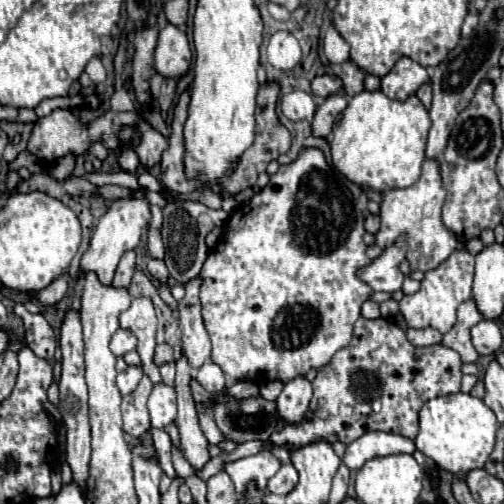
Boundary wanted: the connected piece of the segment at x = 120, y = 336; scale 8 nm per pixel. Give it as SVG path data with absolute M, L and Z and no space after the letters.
M117 329L115 331L115 335L113 335L113 339L111 339L111 351L117 355L117 357L121 357L123 353L127 353L127 351L133 351L137 347L137 337L129 331L129 329Z

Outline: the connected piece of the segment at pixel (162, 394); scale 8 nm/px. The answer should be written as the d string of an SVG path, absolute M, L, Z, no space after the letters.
M155 383L147 401L147 409L151 417L151 427L163 429L169 423L173 423L177 415L177 401L173 387L165 383Z

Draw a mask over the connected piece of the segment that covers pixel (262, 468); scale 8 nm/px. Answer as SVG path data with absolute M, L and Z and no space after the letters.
M263 449L257 455L251 455L251 457L233 461L233 463L227 463L225 471L231 477L231 481L235 481L237 493L243 493L245 485L251 479L257 479L257 485L261 489L265 489L267 481L279 471L279 467L281 467L281 461L271 451Z

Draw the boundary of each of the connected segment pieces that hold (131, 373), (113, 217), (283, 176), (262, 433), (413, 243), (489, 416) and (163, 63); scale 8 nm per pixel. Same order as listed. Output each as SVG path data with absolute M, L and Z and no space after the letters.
M129 365L125 371L117 373L117 387L121 391L121 395L127 395L131 391L135 391L135 387L139 385L141 377L143 377L143 367L141 365Z
M135 189L129 197L113 201L111 207L107 209L107 213L99 219L99 223L95 225L95 229L91 233L89 249L85 251L85 255L81 259L81 269L83 271L95 271L97 277L105 285L109 285L113 281L113 275L115 275L115 269L117 269L121 255L139 245L141 235L143 235L145 227L149 225L149 221L151 221L151 203L145 197L143 189Z
M307 147L299 153L299 157L289 163L289 165L281 165L279 171L275 175L271 175L267 187L263 187L257 195L251 197L251 201L241 203L229 217L227 221L227 229L225 235L221 237L221 241L209 251L209 257L201 269L203 273L203 285L201 285L201 303L203 303L203 321L207 327L207 333L211 337L213 343L213 351L211 351L211 359L213 363L217 363L225 375L229 375L231 379L237 381L249 381L255 385L265 385L271 381L291 381L297 375L307 375L309 369L319 369L323 365L327 365L327 361L331 361L331 357L343 349L343 345L349 345L351 341L351 333L353 333L353 323L359 319L361 315L361 305L363 301L369 299L371 295L371 287L363 285L363 281L359 281L355 269L359 269L359 265L367 265L369 257L365 255L365 243L363 243L363 215L359 211L355 211L355 203L353 203L353 195L345 183L345 179L341 175L337 175L325 161L325 155L321 149L315 147Z
M195 379L191 381L191 393L193 393L193 399L211 407L217 427L221 429L223 437L229 441L235 441L235 443L245 443L245 441L253 441L253 439L267 441L267 437L277 429L277 423L279 423L277 405L275 405L275 401L267 401L261 395L239 401L239 399L231 397L225 389L217 391L217 393L209 393Z
M425 159L423 163L423 173L417 183L405 189L389 189L383 193L381 201L381 229L377 231L375 239L381 249L391 245L399 233L407 233L409 241L409 251L407 251L407 261L411 263L411 271L431 271L439 263L443 263L453 249L457 247L455 233L447 229L441 221L441 207L445 201L445 187L441 181L439 173L439 161L437 159Z
M451 393L435 397L421 407L419 433L415 445L421 453L431 457L439 467L453 475L481 469L495 445L495 431L499 423L495 413L477 397L469 393Z
M167 23L157 37L155 69L165 77L179 77L187 73L191 63L191 47L181 27Z

